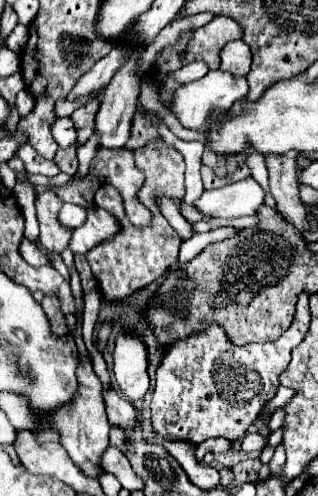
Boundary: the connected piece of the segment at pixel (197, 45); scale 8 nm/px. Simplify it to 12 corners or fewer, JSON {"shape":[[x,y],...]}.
{"shape":[[216,17],[194,31],[184,63],[220,67],[220,51],[242,39],[240,23]]}

